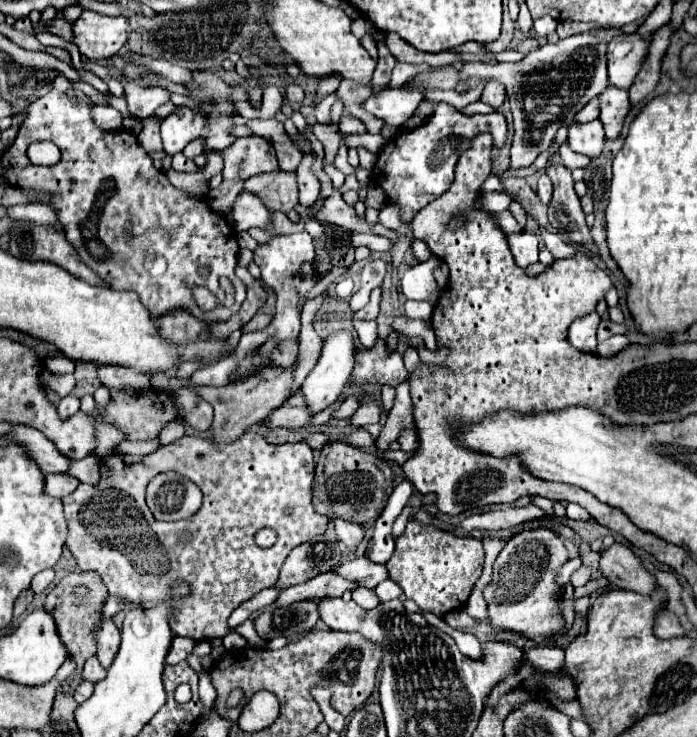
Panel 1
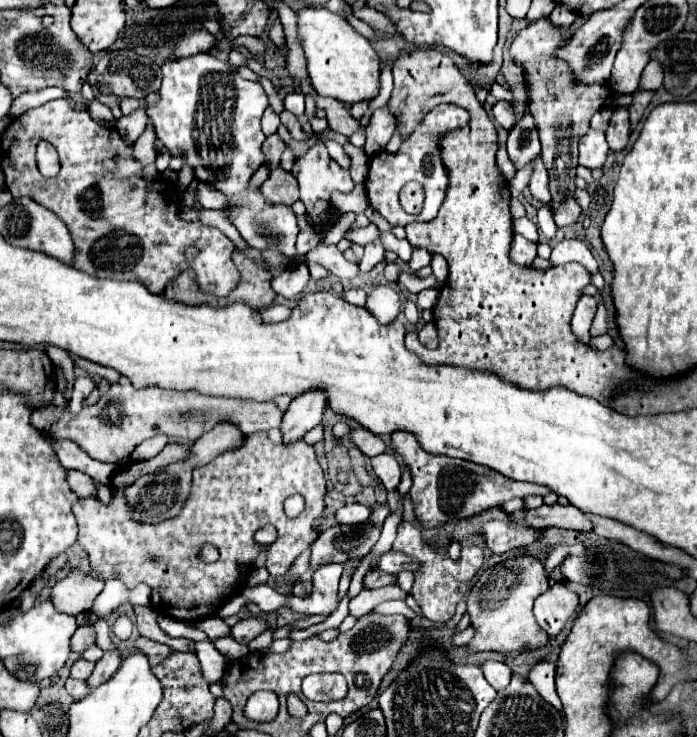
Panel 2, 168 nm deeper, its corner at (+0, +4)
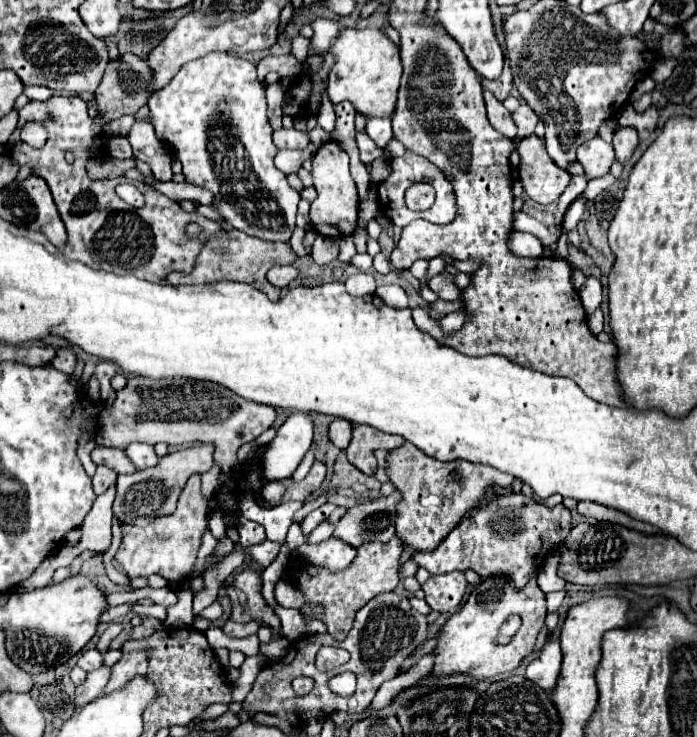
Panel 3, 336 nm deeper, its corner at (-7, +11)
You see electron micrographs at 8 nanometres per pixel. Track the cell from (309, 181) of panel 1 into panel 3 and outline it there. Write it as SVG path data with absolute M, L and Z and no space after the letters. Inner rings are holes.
M336 142L324 144L312 158L312 178L318 198L310 204L310 222L318 234L328 238L342 238L352 234L358 222L358 192L350 176L348 162L348 154Z

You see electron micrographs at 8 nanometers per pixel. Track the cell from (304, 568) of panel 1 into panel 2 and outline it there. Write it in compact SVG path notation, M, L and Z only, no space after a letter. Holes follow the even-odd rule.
M377 505L371 517L361 525L337 525L327 531L321 531L319 537L311 543L311 569L323 567L327 563L345 563L353 557L363 557L379 539L379 529L383 527L385 517L389 515L387 505Z

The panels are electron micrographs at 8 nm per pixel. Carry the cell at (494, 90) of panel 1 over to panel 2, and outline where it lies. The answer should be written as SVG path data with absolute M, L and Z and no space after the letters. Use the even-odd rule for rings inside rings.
M497 101L493 105L493 115L495 115L497 123L505 129L511 129L515 125L515 113L513 113L513 107L509 101Z

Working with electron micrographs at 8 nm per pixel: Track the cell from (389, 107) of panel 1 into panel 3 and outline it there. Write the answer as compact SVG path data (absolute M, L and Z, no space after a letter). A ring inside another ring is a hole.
M368 118L366 134L376 142L378 148L386 148L386 144L394 138L392 136L392 124L388 118Z

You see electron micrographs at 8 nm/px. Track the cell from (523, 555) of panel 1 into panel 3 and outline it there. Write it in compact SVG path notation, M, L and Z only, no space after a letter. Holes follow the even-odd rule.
M536 572L530 576L530 582L524 590L514 590L510 580L504 580L504 578L488 578L484 580L478 588L472 590L468 602L448 618L448 622L442 626L440 630L440 636L438 636L438 642L436 642L436 648L434 648L434 668L432 668L432 674L424 680L430 680L430 678L442 678L442 676L450 676L450 674L470 674L472 678L476 680L486 680L486 678L492 678L492 676L498 676L498 674L506 674L506 672L512 672L520 666L520 662L532 652L532 646L544 626L544 620L546 620L546 596L544 592L538 588L536 584ZM508 614L520 614L522 618L522 626L518 630L518 634L512 638L510 644L506 646L498 646L494 644L494 636L498 634L498 628L500 624L504 622L504 618Z

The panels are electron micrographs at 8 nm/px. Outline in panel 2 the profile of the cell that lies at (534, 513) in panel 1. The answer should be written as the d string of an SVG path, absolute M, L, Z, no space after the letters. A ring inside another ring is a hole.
M541 505L537 509L523 509L523 519L527 519L527 525L535 527L561 527L561 529L577 529L577 531L589 531L591 521L573 505Z

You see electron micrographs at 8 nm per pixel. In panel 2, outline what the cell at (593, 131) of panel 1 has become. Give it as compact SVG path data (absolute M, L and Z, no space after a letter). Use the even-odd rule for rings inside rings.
M589 129L583 139L579 139L579 165L587 169L601 167L609 153L609 145L605 141L605 133L597 129Z

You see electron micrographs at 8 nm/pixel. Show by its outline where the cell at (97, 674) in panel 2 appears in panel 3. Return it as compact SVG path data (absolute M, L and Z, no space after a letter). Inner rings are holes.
M98 668L98 670L90 672L86 682L76 688L74 708L86 706L86 704L90 704L90 700L96 700L102 694L104 686L108 684L108 678L110 678L110 668Z

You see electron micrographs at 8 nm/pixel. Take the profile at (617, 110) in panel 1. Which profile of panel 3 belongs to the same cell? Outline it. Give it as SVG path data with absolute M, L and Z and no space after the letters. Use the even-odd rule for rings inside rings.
M620 128L614 132L614 152L618 162L624 164L626 160L630 160L636 146L638 146L638 134L634 128Z

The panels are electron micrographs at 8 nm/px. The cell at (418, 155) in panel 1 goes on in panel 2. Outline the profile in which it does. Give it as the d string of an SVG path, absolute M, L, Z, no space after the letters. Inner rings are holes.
M439 105L431 113L427 113L427 117L419 123L419 127L401 143L397 153L381 151L381 153L373 155L369 161L369 175L365 181L369 205L373 209L377 209L391 225L407 225L413 221L431 221L437 215L437 211L445 199L445 191L447 191L447 183L449 183L447 169L443 167L443 161L441 161L441 145L439 145L441 137L447 131L465 127L467 123L469 123L469 113L465 109L461 109L457 105ZM409 181L417 181L425 189L425 203L423 203L423 209L419 215L405 213L399 203L399 191Z

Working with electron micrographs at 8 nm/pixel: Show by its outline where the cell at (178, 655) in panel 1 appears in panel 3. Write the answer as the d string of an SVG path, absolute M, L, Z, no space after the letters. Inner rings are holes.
M130 652L122 656L112 666L112 676L104 688L104 694L114 692L116 688L124 688L134 676L144 676L146 668L148 668L148 652Z

